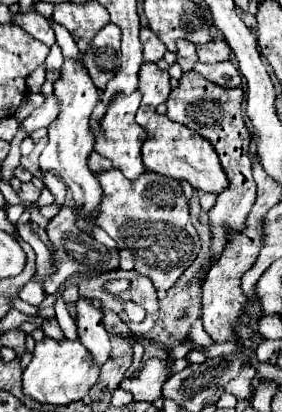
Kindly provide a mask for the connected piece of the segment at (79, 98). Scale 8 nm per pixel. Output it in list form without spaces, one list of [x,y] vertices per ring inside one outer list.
[[[65,59],[59,73],[61,75],[53,83],[53,87],[55,87],[55,97],[59,101],[61,113],[49,127],[49,143],[43,149],[39,163],[41,163],[43,171],[55,171],[69,185],[69,189],[73,191],[75,205],[83,207],[89,223],[93,225],[93,211],[101,201],[101,187],[99,187],[99,181],[95,179],[95,175],[87,167],[87,155],[91,153],[93,143],[95,143],[89,121],[91,121],[91,113],[99,101],[99,91],[91,83],[91,77],[81,61]]]

